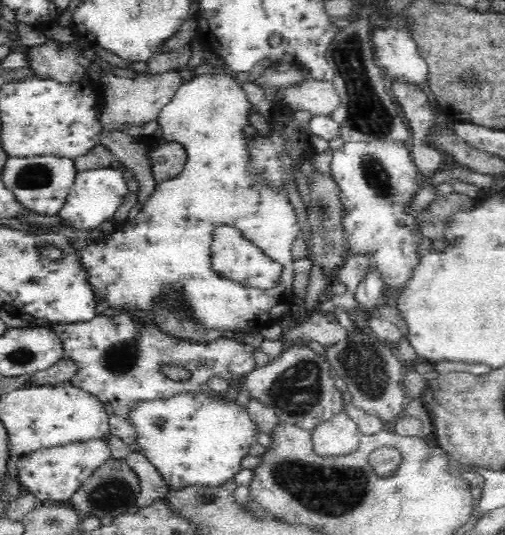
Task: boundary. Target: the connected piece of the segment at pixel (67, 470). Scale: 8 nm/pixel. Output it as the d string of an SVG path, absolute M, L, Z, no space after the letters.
M103 440L51 446L35 451L21 458L19 477L22 486L36 496L38 504L47 500L70 500L83 481L91 478L107 460L112 458L111 449Z

